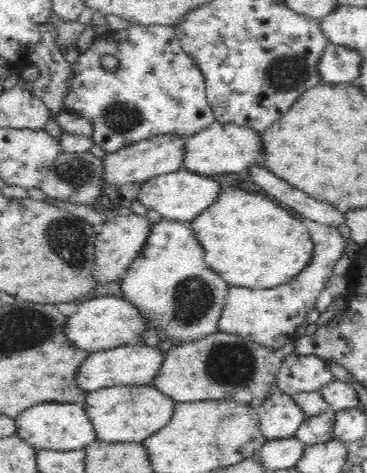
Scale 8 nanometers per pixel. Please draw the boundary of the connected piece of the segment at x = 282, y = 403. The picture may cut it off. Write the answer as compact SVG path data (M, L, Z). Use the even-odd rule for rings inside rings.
M290 394L272 395L256 411L261 432L267 440L288 439L307 418Z

